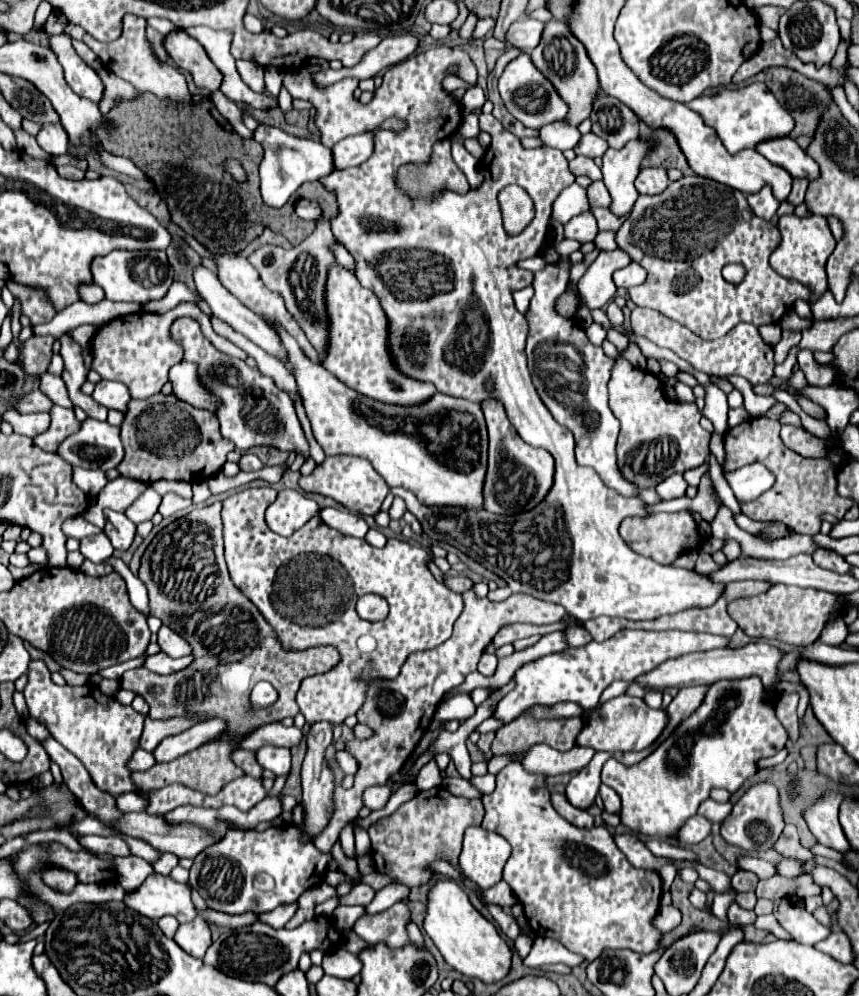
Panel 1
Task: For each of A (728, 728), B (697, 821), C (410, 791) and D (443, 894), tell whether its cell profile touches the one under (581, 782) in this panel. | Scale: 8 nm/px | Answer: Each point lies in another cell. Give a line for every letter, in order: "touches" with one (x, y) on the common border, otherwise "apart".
A: touches (602, 769)
B: apart
C: apart
D: apart

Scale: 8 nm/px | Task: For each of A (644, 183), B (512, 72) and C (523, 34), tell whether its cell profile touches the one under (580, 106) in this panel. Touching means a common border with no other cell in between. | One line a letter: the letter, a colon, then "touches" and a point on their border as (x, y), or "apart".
A: apart
B: touches (551, 83)
C: touches (540, 39)

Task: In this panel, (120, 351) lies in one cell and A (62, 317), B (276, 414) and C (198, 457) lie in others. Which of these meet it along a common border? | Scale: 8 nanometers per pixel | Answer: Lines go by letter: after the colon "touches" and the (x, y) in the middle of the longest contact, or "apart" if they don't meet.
A: touches (118, 317)
B: touches (203, 335)
C: touches (146, 397)

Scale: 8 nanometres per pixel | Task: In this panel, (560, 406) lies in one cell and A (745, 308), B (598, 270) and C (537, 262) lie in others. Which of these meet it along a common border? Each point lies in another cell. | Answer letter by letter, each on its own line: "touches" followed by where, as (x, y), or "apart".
A: apart
B: touches (578, 324)
C: touches (541, 269)

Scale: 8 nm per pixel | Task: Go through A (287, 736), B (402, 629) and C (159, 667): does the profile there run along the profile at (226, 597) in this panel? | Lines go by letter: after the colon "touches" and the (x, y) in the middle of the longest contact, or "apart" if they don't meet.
A: touches (266, 723)
B: touches (282, 643)
C: touches (169, 673)

